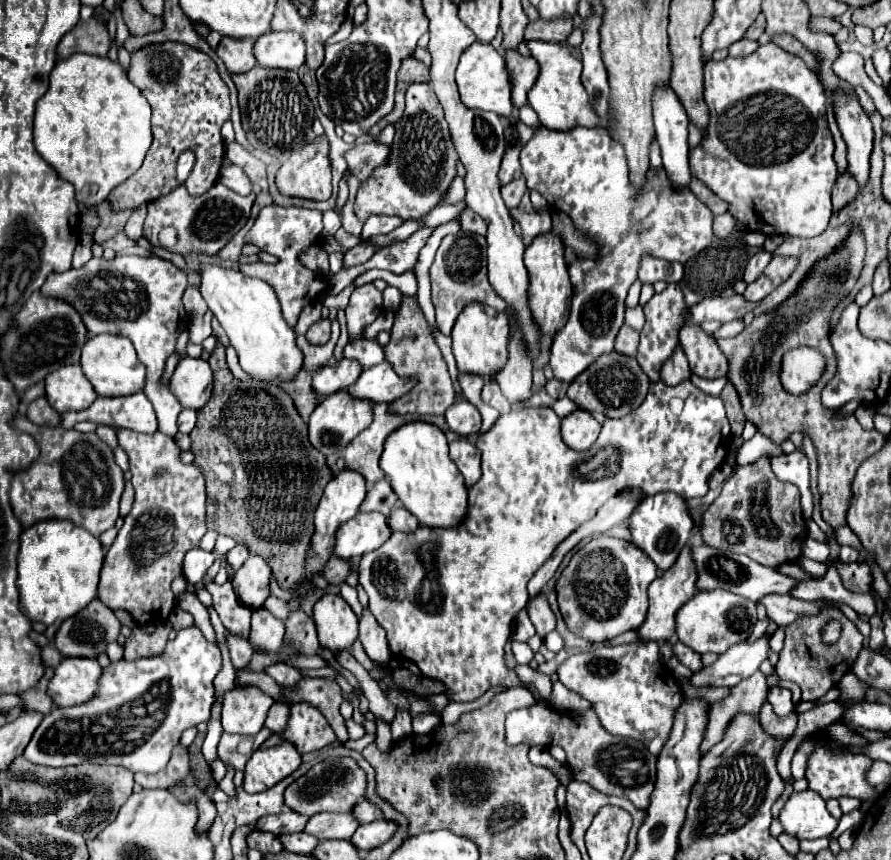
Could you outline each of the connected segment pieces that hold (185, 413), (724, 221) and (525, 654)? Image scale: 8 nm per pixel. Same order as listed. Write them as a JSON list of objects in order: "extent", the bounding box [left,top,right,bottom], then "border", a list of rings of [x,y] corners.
[{"extent":[179,409,197,433],"border":[[[183,409],[179,413],[179,431],[181,433],[191,433],[193,427],[195,427],[195,421],[197,421],[197,411],[195,409]]]},{"extent":[713,213,733,237],"border":[[[727,213],[717,215],[713,219],[713,235],[721,237],[721,235],[731,235],[731,233],[733,233],[733,219]]]},{"extent":[512,641,534,665],"border":[[[512,641],[512,652],[518,664],[527,665],[534,658],[534,653],[527,645],[518,641]]]}]

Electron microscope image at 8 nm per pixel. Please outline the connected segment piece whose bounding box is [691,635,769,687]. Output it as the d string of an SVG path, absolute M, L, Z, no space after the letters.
M763 635L753 643L739 643L723 653L711 667L703 667L691 675L691 685L695 687L733 687L745 677L751 677L759 665L767 659L769 639Z

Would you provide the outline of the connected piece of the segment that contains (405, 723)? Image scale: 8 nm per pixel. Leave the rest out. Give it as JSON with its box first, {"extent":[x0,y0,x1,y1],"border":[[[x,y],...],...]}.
{"extent":[390,709,413,742],"border":[[[398,709],[390,727],[393,741],[395,742],[400,741],[408,735],[411,735],[413,733],[412,718],[409,711],[405,709]]]}

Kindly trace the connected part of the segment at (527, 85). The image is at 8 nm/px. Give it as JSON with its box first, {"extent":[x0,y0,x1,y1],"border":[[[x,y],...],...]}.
{"extent":[505,51,539,107],"border":[[[505,51],[505,61],[509,71],[513,71],[513,103],[515,107],[527,105],[527,93],[535,85],[539,75],[539,63],[529,55],[523,57],[519,51]]]}

